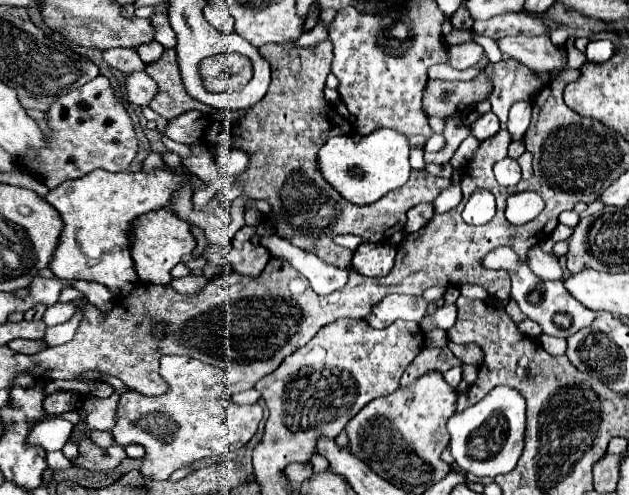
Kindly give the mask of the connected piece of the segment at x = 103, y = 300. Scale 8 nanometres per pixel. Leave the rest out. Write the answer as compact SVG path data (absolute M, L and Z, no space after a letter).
M73 281L73 283L71 283L71 287L79 289L79 291L87 297L87 301L89 301L91 305L95 305L97 309L101 309L101 313L111 311L111 307L113 307L113 303L115 303L115 299L113 299L111 291L107 291L107 287L103 287L103 285L99 285L99 283Z

